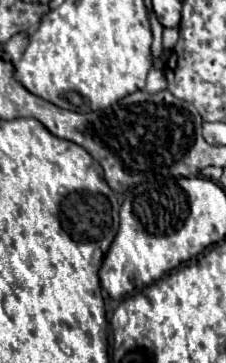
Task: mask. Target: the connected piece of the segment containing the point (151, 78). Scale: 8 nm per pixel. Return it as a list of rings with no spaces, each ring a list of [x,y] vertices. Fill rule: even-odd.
[[[151,69],[147,75],[146,92],[156,94],[157,92],[167,88],[167,80],[162,70]]]

